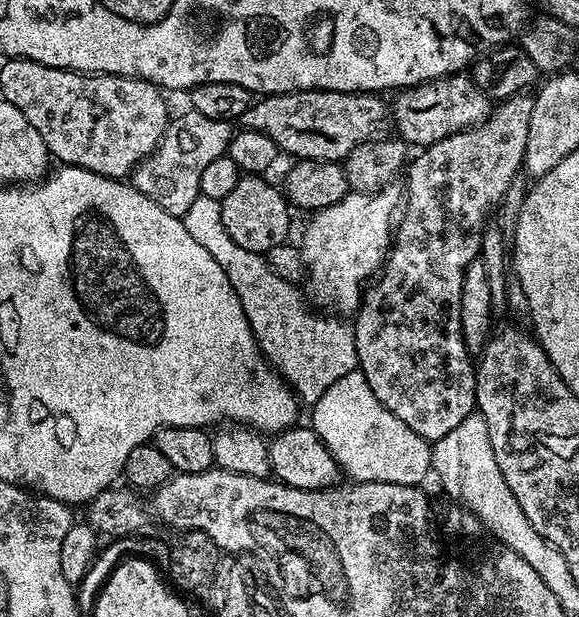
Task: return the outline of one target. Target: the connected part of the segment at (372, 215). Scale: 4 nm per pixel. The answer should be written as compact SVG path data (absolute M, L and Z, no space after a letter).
M390 185L374 195L350 190L343 201L312 212L313 220L306 225L299 246L309 283L307 295L314 308L322 307L320 310L325 313L356 312L367 284L385 266L395 238L395 220L402 207L402 188L400 191L397 185Z

